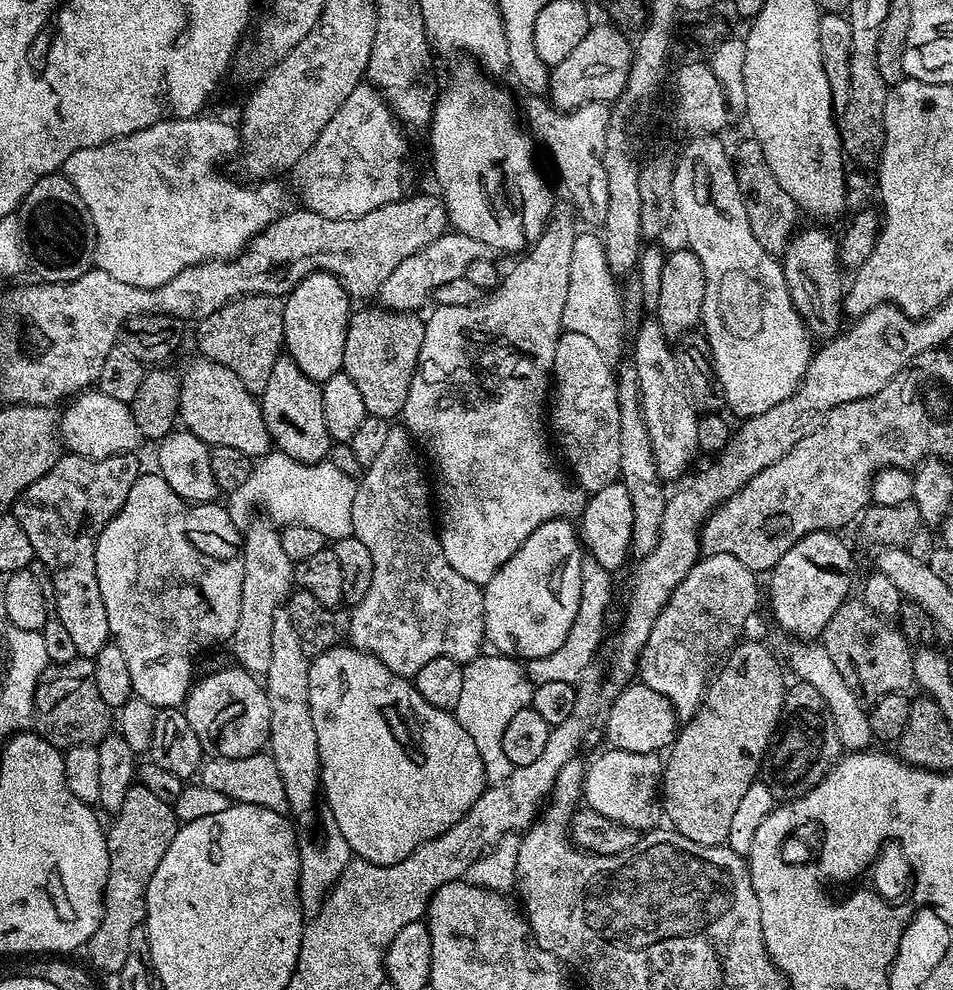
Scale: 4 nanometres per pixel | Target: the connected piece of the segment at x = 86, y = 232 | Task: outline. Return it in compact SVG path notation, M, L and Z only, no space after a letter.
M63 174L44 176L26 194L18 209L20 217L20 233L24 236L24 254L28 258L28 268L36 271L41 281L50 284L68 284L71 280L82 278L82 274L91 272L96 258L96 231L90 218L90 210L86 210L86 202L78 198L78 190Z

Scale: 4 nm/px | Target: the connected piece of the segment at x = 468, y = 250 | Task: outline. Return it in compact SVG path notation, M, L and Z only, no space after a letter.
M455 230L442 233L430 246L418 250L418 254L410 254L403 262L382 282L378 293L378 304L382 308L391 308L394 312L416 312L420 310L430 294L444 286L446 282L454 282L454 278L462 278L470 262L478 262L478 258L489 258L490 249L486 242L478 242L478 238L470 238L466 234Z

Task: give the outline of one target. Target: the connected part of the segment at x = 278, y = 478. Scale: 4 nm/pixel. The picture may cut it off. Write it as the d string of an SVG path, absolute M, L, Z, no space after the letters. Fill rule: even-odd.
M272 450L253 465L249 478L240 489L229 492L226 507L231 521L241 530L251 523L253 508L263 505L273 523L311 526L321 531L326 540L335 542L352 535L356 486L357 481L335 469L331 461L300 463L282 451Z

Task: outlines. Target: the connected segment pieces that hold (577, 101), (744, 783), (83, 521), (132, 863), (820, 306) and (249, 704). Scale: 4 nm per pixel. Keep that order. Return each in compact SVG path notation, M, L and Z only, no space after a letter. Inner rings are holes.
M593 23L582 42L551 69L546 92L557 109L574 109L590 102L615 102L622 94L630 74L633 45L616 28Z
M756 640L737 643L711 677L700 708L677 731L662 764L662 812L666 820L668 816L667 823L674 831L690 838L690 842L715 848L727 845L734 810L738 809L738 802L746 790L761 775L760 763L765 763L776 735L786 691L784 676L786 672L781 661L780 664L776 661L775 654L766 645Z
M123 452L110 458L86 458L75 454L64 454L38 482L30 482L26 490L14 503L10 515L18 518L22 530L30 538L30 546L34 546L36 559L46 566L50 581L50 596L56 599L54 614L66 626L70 639L74 641L76 655L80 658L94 658L102 646L110 642L111 630L107 622L106 602L102 602L102 590L98 590L98 574L96 573L96 543L102 530L118 514L122 502L126 502L126 494L130 494L130 486L142 475L139 455Z
M139 782L133 783L122 806L111 817L112 825L106 828L108 837L108 877L104 887L104 913L98 922L98 930L88 940L88 960L100 972L118 974L126 966L130 950L130 938L136 928L145 923L146 890L154 870L162 862L162 854L170 850L178 827L173 805L162 802L162 798L146 790Z
M804 228L793 235L782 253L784 277L790 290L790 298L808 327L809 333L827 342L841 331L840 316L845 315L844 294L846 280L840 277L842 267L837 258L837 241L824 228Z
M239 666L212 673L206 680L191 685L182 710L202 742L209 757L246 758L268 748L270 734L270 702L263 683Z

